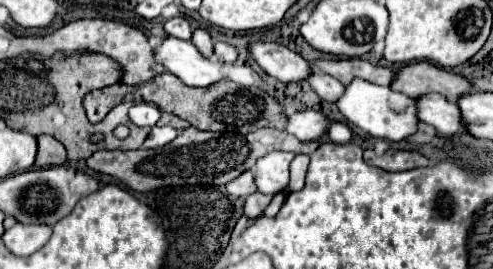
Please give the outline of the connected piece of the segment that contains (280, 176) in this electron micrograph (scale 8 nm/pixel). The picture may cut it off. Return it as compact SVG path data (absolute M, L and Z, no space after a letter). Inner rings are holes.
M271 152L259 158L253 168L257 190L269 196L283 192L289 184L289 164L293 158L293 152Z

